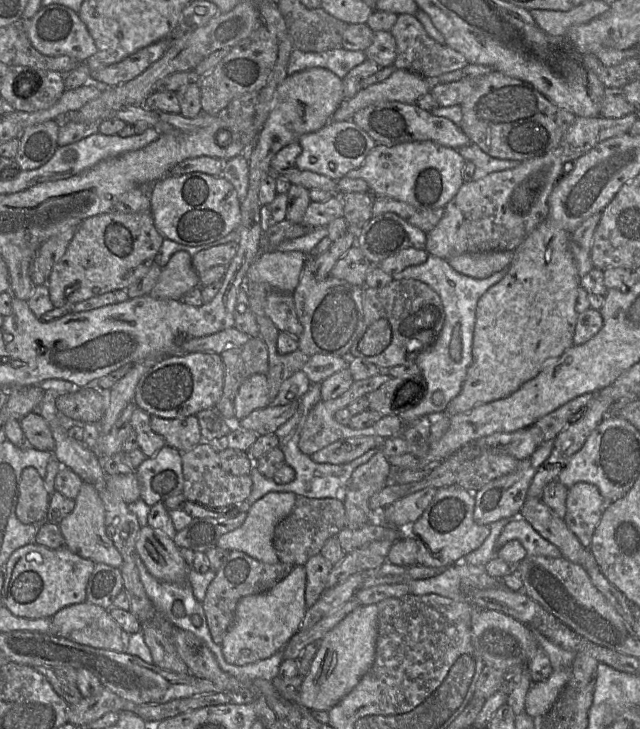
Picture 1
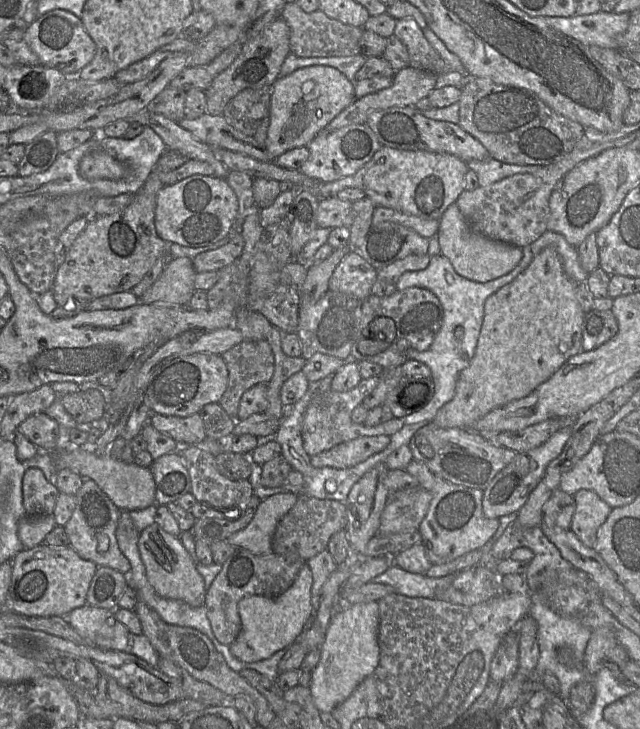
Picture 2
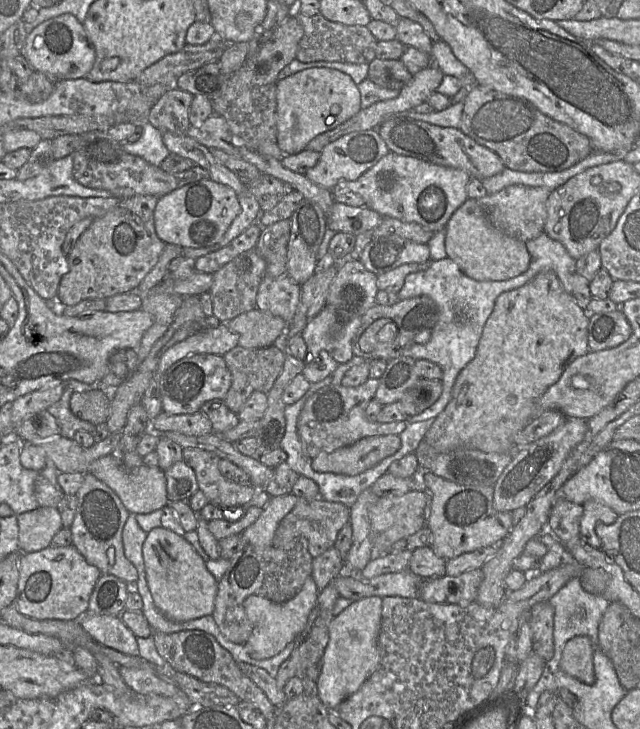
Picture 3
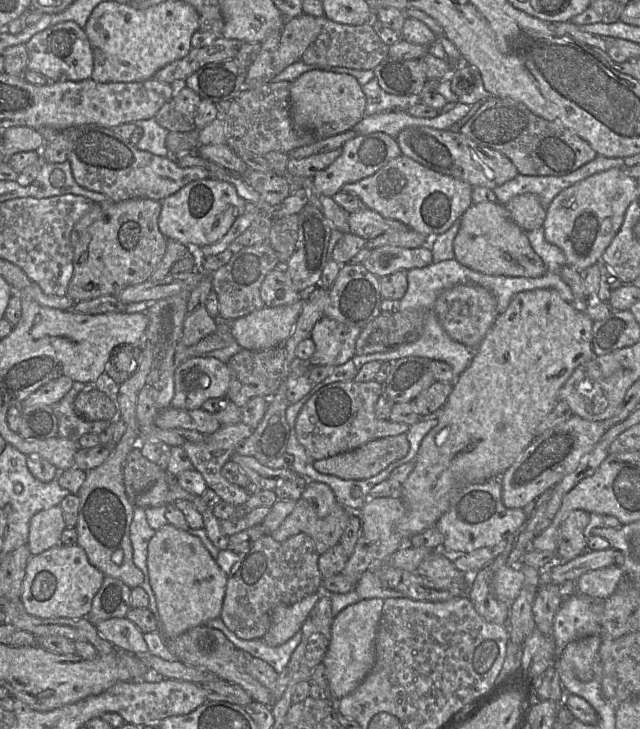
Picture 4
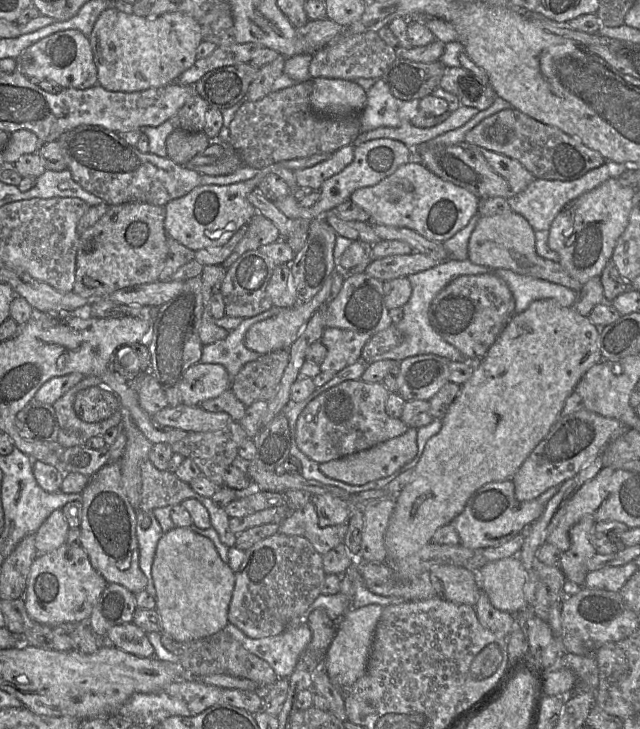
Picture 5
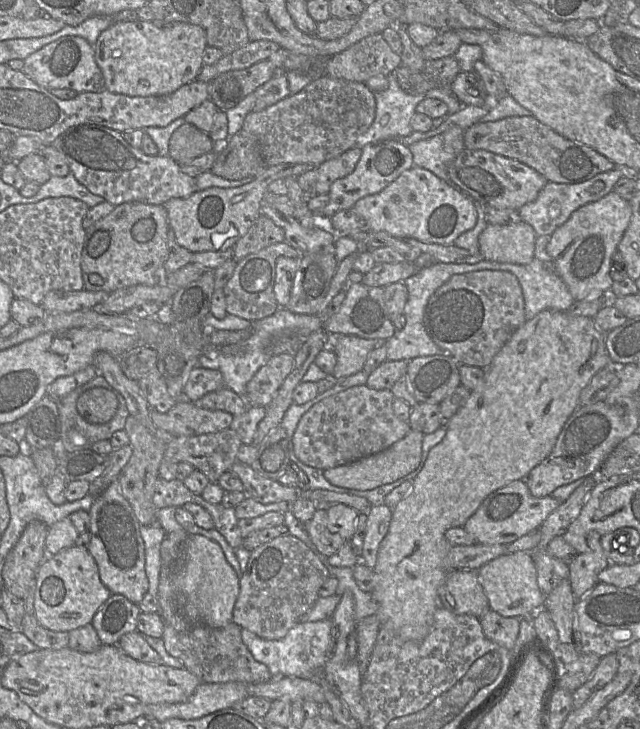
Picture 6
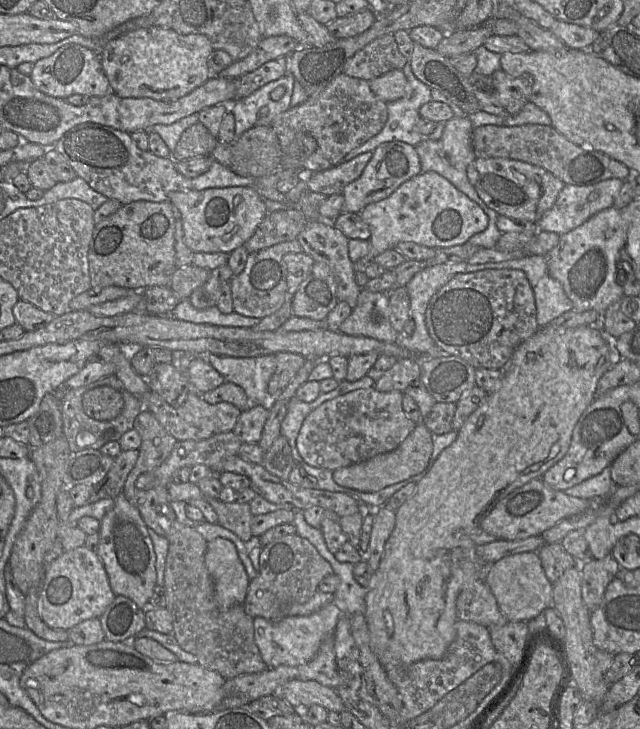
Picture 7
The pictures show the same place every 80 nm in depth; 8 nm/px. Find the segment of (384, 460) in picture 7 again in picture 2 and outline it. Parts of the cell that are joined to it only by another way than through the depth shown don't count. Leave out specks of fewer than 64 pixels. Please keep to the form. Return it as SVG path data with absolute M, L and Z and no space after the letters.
M387 435L359 437L312 456L311 463L317 468L351 468L381 452L389 443Z

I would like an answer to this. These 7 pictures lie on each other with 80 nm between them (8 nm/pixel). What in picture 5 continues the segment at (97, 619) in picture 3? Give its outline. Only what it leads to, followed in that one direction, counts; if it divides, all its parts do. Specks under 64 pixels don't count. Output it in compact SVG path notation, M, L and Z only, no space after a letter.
M132 622L112 627L108 631L105 641L141 658L155 657L155 650L147 638L147 633Z

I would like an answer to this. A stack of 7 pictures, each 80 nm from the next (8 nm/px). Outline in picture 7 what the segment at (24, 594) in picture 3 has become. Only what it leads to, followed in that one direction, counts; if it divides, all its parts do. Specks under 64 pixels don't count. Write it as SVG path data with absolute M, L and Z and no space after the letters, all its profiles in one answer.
M81 546L64 551L45 568L38 611L46 625L67 631L82 621L99 618L115 596L97 553Z

